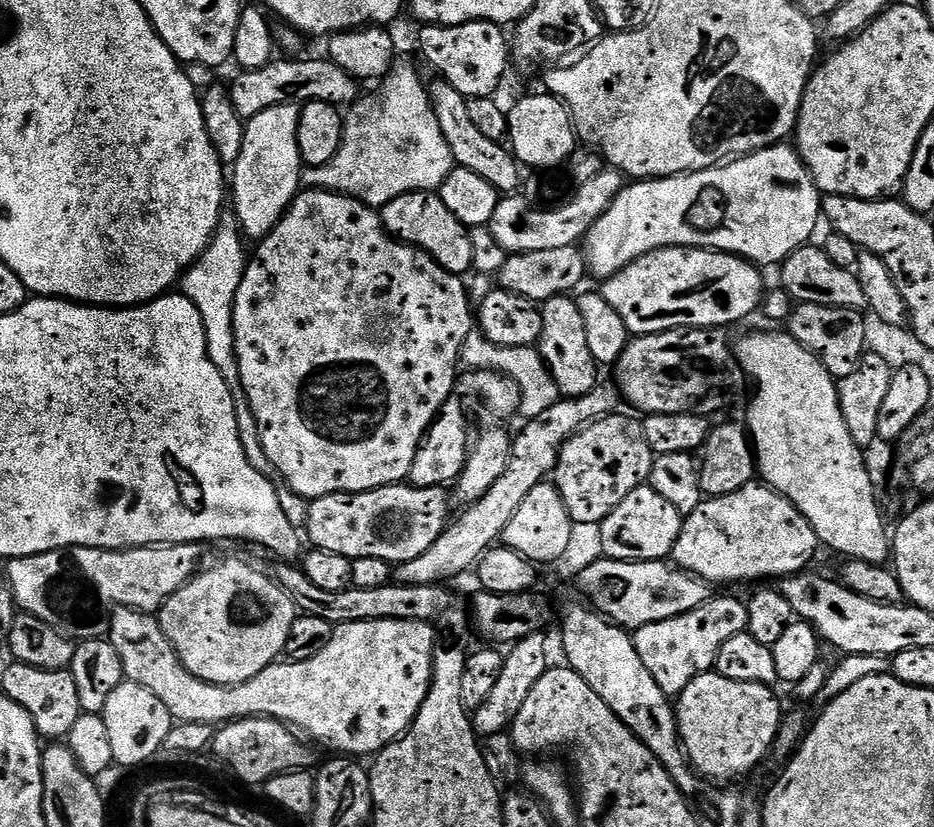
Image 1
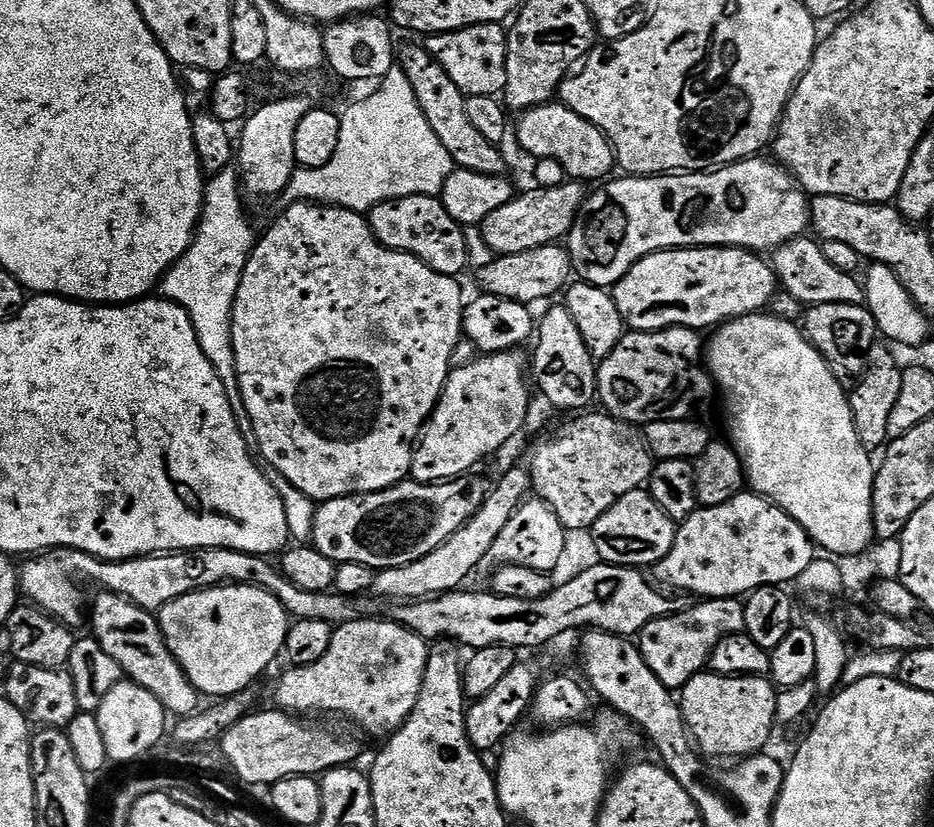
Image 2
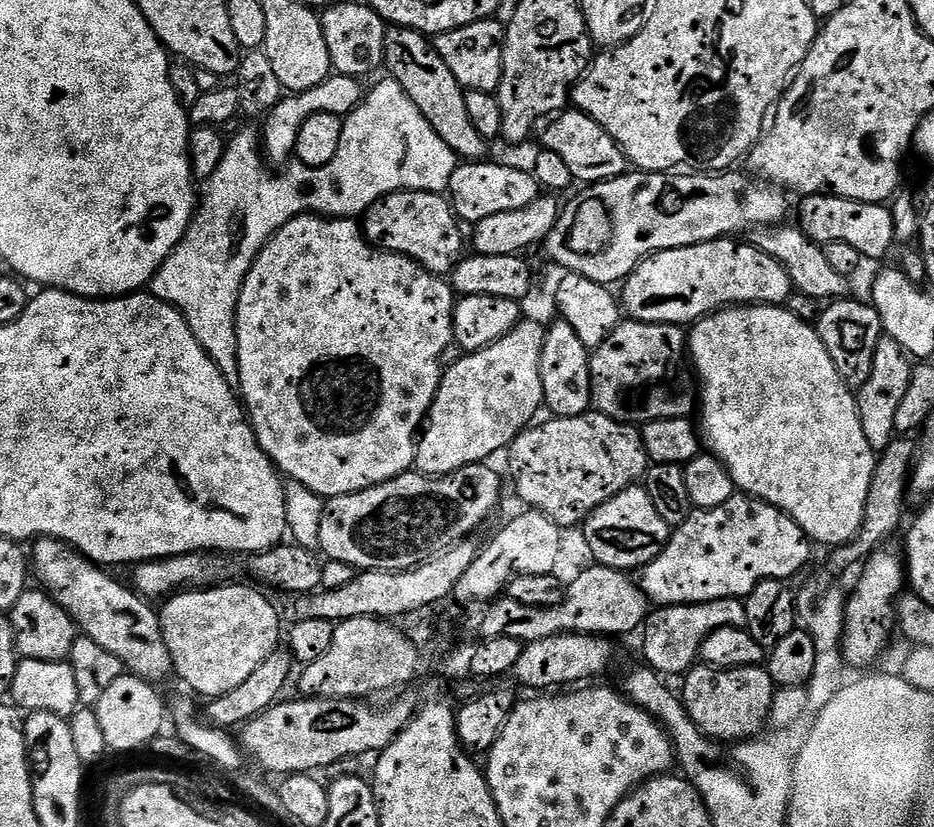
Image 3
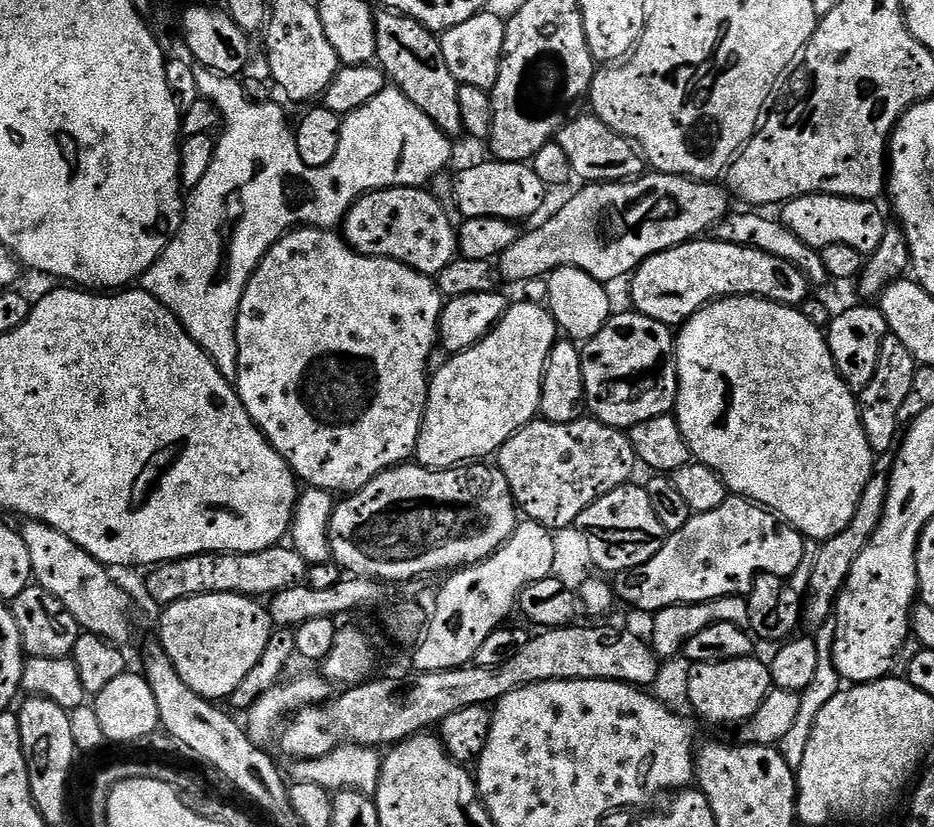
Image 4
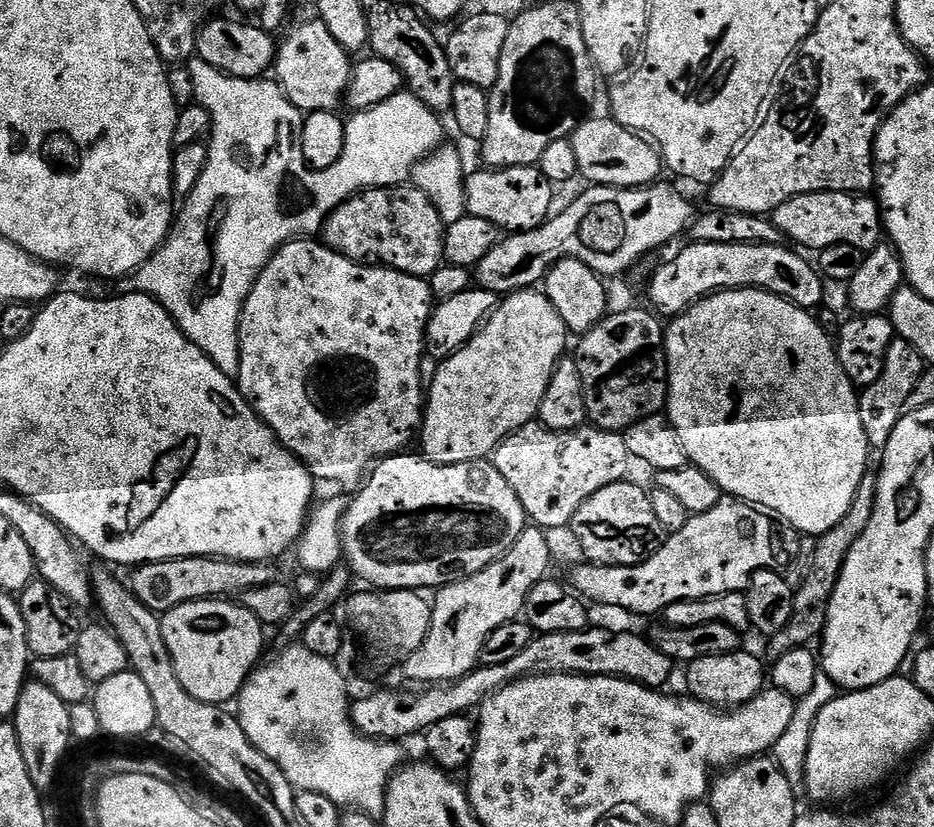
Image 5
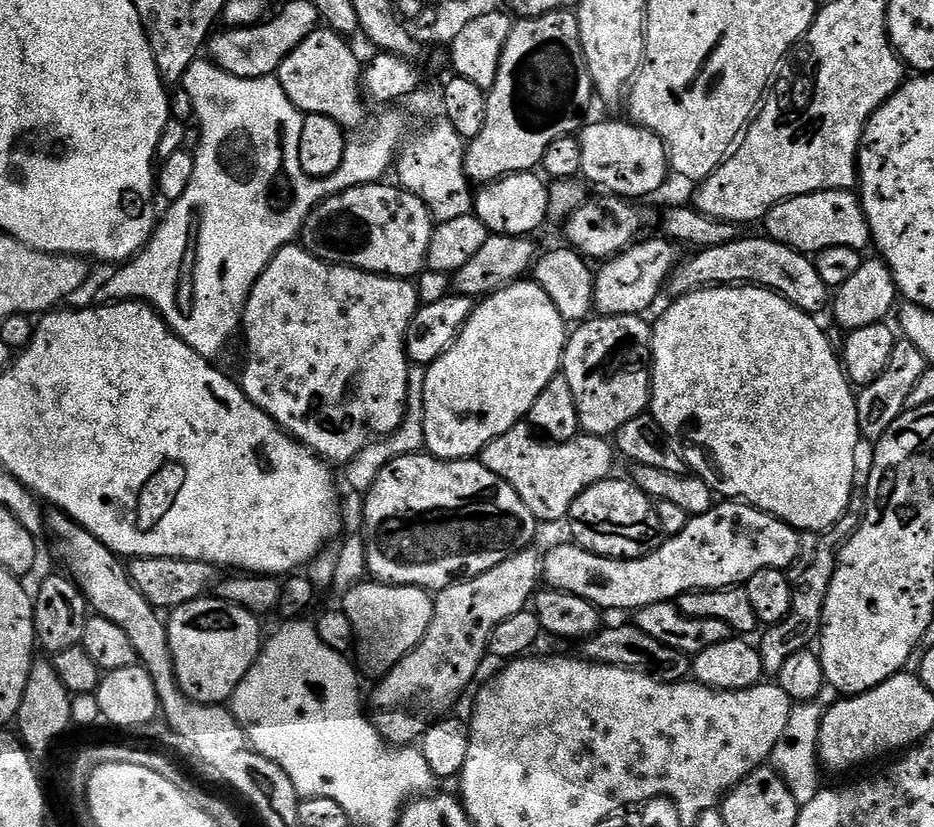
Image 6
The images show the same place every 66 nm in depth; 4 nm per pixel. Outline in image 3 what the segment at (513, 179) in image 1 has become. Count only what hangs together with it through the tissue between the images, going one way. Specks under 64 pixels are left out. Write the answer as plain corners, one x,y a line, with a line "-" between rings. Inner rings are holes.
388,28
386,34
386,50
384,51
384,68
387,75
410,94
410,102
422,110
426,122
434,126
434,134
454,150
457,158
464,162
480,162
490,148
489,141
474,130
474,125
470,122
468,111
466,110
465,89
454,78
450,66
442,62
442,54
430,43
429,37
422,32
415,32
409,28

